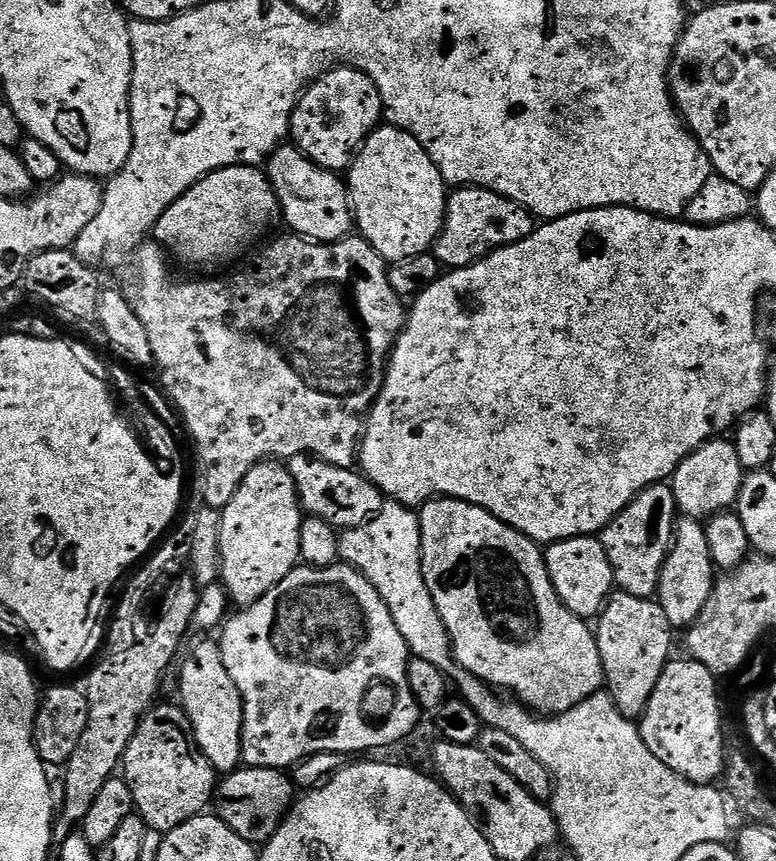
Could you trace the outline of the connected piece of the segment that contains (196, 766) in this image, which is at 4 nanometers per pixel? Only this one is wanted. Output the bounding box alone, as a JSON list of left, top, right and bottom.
[122,703,218,833]

